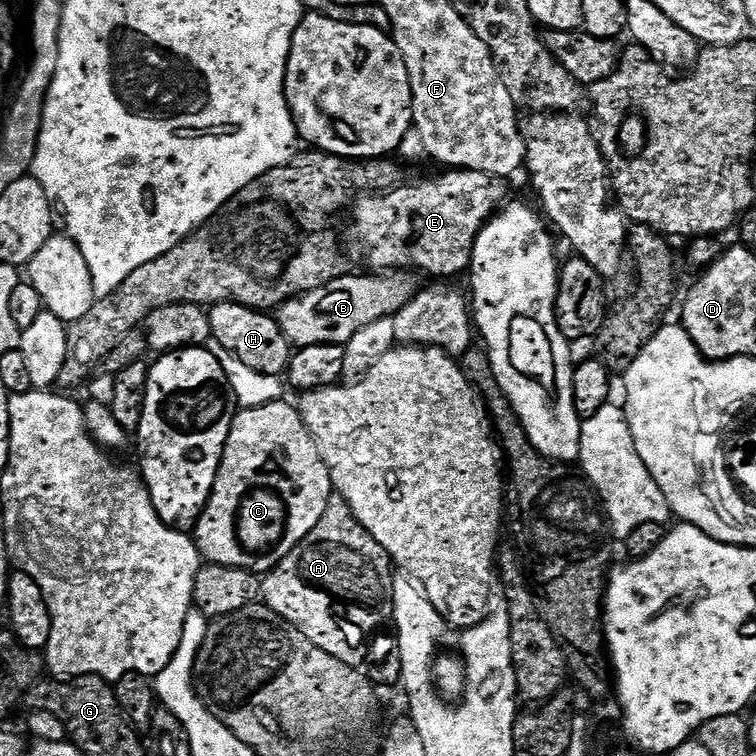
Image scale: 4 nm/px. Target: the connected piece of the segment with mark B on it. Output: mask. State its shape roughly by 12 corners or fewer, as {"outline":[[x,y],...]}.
{"outline":[[412,270],[345,274],[275,309],[289,344],[345,345],[422,288]]}

